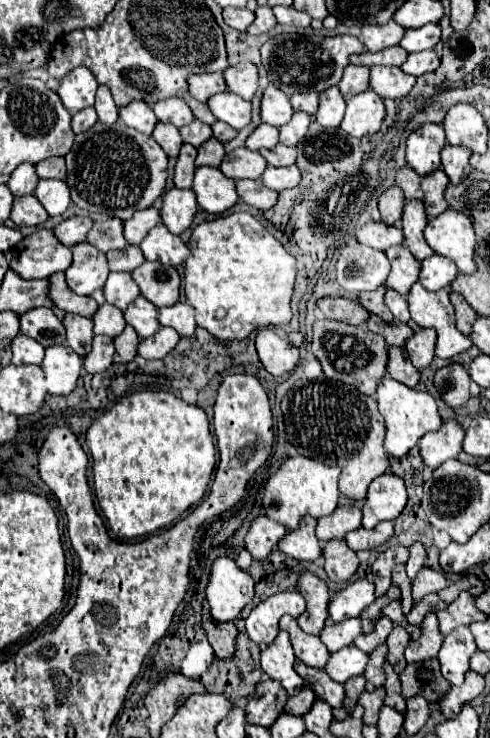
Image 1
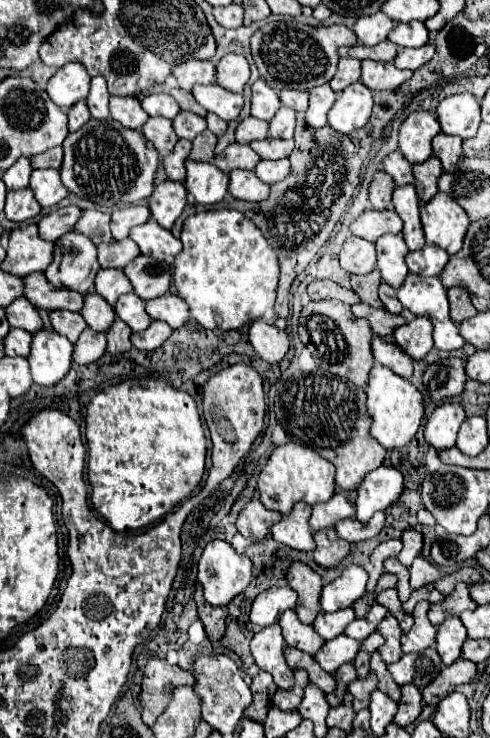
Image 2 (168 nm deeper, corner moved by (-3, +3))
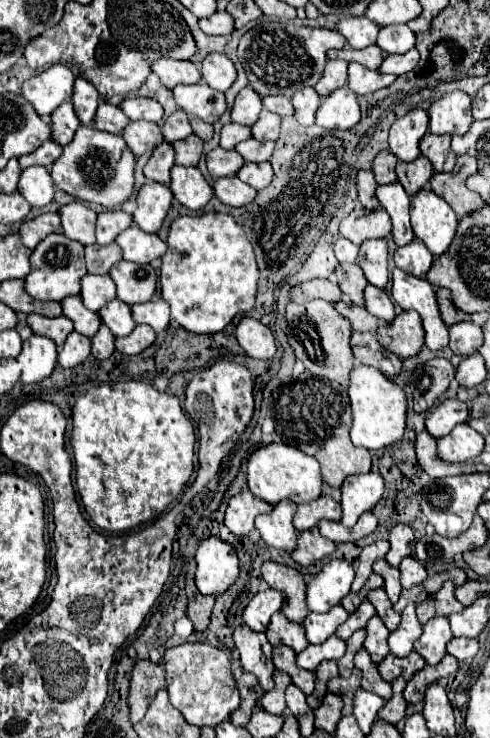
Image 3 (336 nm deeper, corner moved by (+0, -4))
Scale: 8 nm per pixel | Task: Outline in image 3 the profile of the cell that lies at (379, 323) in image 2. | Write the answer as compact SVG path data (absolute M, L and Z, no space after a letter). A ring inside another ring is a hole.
M339 302L339 304L335 304L335 308L351 322L351 328L357 332L375 332L379 326L385 324L383 320L379 322L379 318L375 318L363 306L357 306L357 304Z

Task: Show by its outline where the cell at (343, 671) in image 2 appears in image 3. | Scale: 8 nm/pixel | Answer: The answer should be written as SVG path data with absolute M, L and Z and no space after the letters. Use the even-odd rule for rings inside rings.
M323 660L315 670L315 696L321 700L323 694L327 694L327 680L339 676L337 662L335 660Z

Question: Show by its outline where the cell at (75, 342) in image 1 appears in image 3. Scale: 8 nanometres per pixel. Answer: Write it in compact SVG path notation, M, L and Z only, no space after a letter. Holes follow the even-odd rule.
M29 314L27 316L27 324L35 334L47 336L51 338L57 346L61 346L67 338L67 334L73 330L73 322L65 316L57 316L57 318L45 318L41 314Z

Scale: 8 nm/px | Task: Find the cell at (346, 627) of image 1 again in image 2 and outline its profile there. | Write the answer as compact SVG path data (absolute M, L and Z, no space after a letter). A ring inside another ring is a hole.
M348 607L348 609L342 609L342 611L336 611L336 613L318 613L316 621L314 621L314 631L324 639L324 641L330 641L338 635L344 633L344 629L356 619L354 615L354 609Z

